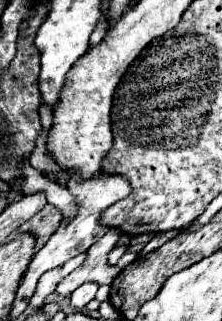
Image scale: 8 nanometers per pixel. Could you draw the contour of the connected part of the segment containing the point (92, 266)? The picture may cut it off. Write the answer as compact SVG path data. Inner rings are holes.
M109 230L109 234L99 238L87 252L85 262L77 270L73 270L67 278L61 280L61 284L57 286L57 294L69 296L75 288L79 288L85 282L111 284L119 274L119 268L107 264L107 254L113 250L117 240L119 240L119 230Z

